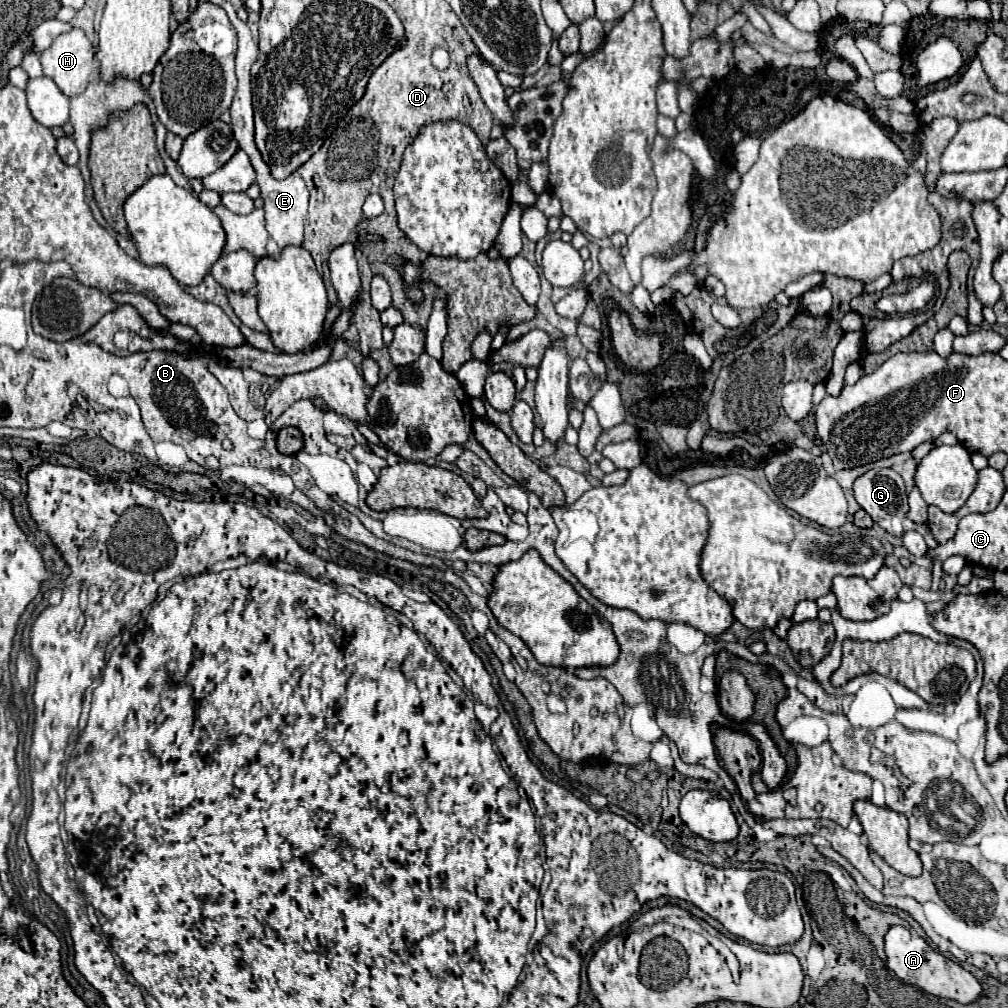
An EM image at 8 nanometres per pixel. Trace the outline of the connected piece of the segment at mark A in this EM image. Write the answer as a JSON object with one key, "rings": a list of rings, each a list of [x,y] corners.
{"rings":[[[890,927],[890,931],[884,937],[884,943],[886,943],[886,957],[888,957],[886,965],[902,981],[906,981],[930,995],[936,995],[942,999],[954,999],[964,1005],[974,1003],[980,997],[982,985],[970,971],[960,967],[956,961],[936,953],[922,937],[910,933],[906,927]]]}

